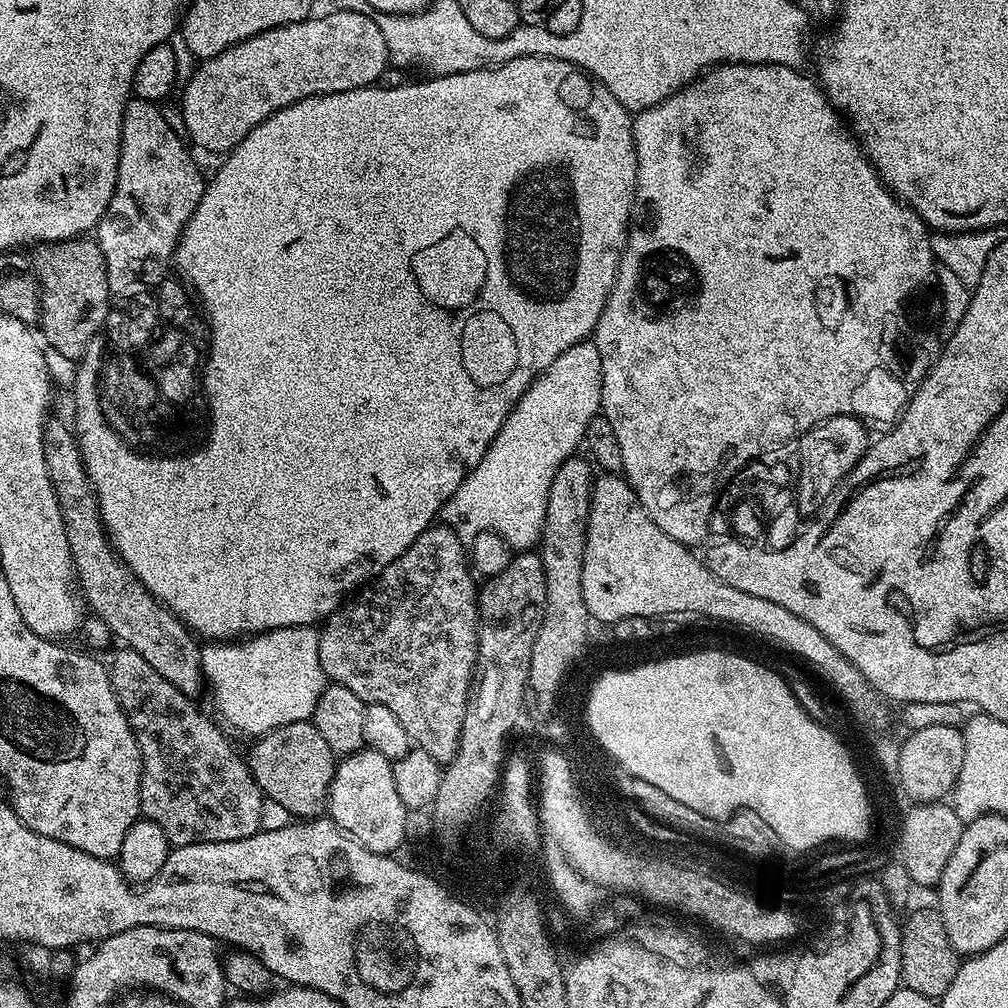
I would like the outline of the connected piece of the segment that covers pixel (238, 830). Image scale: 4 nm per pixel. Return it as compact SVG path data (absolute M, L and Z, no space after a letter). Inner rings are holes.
M127 646L121 647L119 650L121 652L113 658L112 664L110 660L108 676L112 679L114 694L134 730L136 741L140 747L140 757L142 758L142 778L140 779L141 817L145 820L158 822L158 826L162 826L162 834L166 834L169 845L177 848L187 844L197 844L198 842L234 842L238 838L250 838L256 832L261 831L260 819L262 818L262 806L266 797L254 782L252 771L248 768L247 759L241 753L239 756L232 749L231 742L224 737L225 729L211 715L208 717L206 713L200 712L199 706L196 705L197 701L193 697L187 696L182 690L178 690L178 686L174 686L174 682L166 682L166 678L162 678L162 674L158 674L158 670L154 670L154 666L150 666L150 662L146 662L146 658L142 658L142 654L138 654L134 649Z

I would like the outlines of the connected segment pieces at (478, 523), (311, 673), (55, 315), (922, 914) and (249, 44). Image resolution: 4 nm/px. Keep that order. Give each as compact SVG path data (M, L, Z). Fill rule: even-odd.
M586 339L558 354L512 408L482 462L466 473L458 490L444 503L443 523L455 526L465 542L491 530L502 534L513 550L535 549L542 539L550 482L558 466L577 455L576 447L585 443L588 424L601 411L601 398L598 346Z
M290 626L231 642L205 643L200 649L200 661L207 691L212 691L215 715L229 729L247 738L262 737L290 722L311 720L326 687L318 658L319 641L320 633L315 627Z
M92 238L41 244L31 253L30 267L40 283L39 331L45 345L79 361L92 339L100 335L110 307L106 258Z
M935 907L920 908L917 912L911 912L907 913L908 921L904 920L902 924L900 979L903 987L918 990L918 994L933 998L942 997L946 990L950 990L960 969L962 957L950 944L950 938L946 936L946 926Z
M331 11L321 20L309 18L284 28L259 32L227 48L222 54L203 61L182 88L184 101L180 104L180 112L184 115L183 131L186 136L188 131L187 139L208 152L227 154L242 142L242 138L246 138L246 134L250 134L250 130L254 130L254 126L294 102L375 85L376 79L390 64L382 30L378 30L375 19L368 12Z

